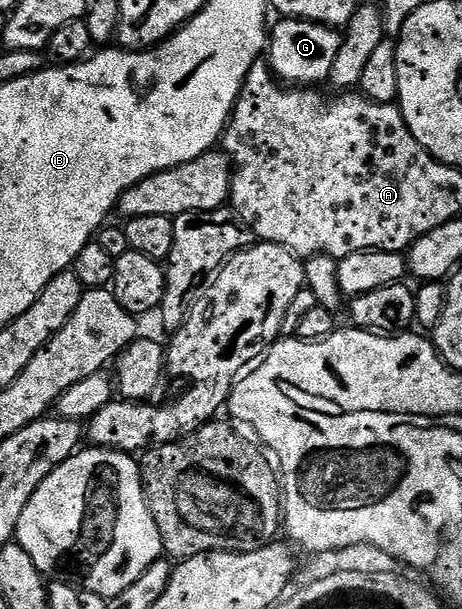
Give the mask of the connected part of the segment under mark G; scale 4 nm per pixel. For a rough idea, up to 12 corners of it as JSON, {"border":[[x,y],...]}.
{"border":[[309,19],[271,24],[266,62],[288,85],[320,85],[341,32]]}

